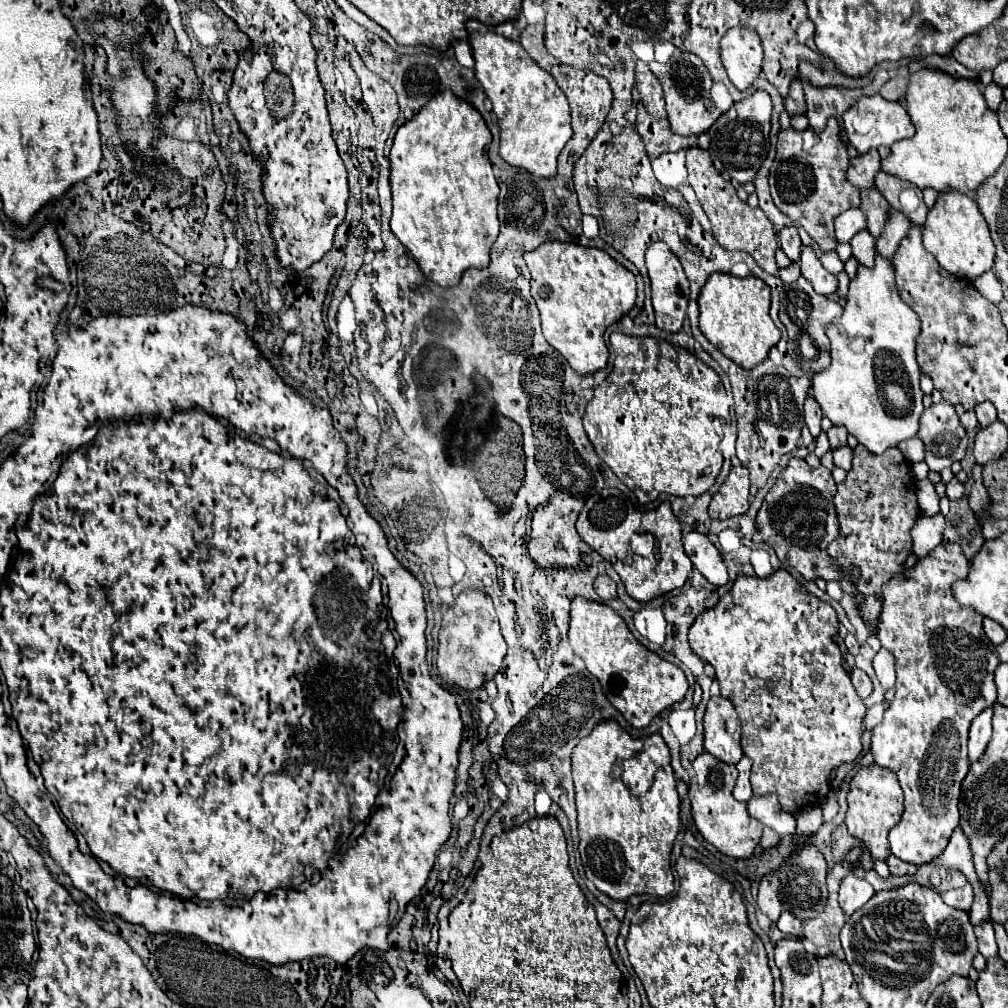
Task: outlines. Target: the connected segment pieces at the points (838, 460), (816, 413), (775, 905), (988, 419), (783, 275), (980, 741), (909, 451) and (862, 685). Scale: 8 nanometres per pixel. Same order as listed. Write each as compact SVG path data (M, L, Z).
M842 446L842 448L832 450L832 454L834 454L834 466L838 466L838 468L848 472L850 470L850 460L852 460L852 448Z
M808 396L806 404L804 404L804 420L806 420L806 426L810 428L810 434L816 438L822 432L822 428L820 428L822 410L820 410L818 402L812 396Z
M768 874L760 880L756 902L758 902L758 908L770 918L770 922L776 924L782 912L782 904L778 900L778 878L774 874Z
M982 402L982 404L978 404L978 406L974 408L974 412L976 412L976 418L978 418L978 422L980 422L982 428L984 428L986 424L992 424L992 422L996 420L996 408L994 408L992 402Z
M792 262L788 268L780 268L778 270L778 278L784 282L784 284L792 284L800 278L800 266L798 262Z
M986 708L986 712L982 712L978 718L974 718L974 724L970 726L970 740L968 740L968 756L970 762L976 762L992 736L992 726L990 726L990 718L992 718L992 708Z
M918 438L904 440L904 442L900 442L896 448L904 454L904 458L906 458L908 462L910 462L912 458L922 458L922 456L924 456L924 444L922 444L922 440L918 440Z
M854 668L850 672L850 678L852 678L852 686L858 692L858 696L862 700L866 700L870 696L870 692L872 692L872 680L868 678L868 674L862 672L862 670L858 670L858 668Z

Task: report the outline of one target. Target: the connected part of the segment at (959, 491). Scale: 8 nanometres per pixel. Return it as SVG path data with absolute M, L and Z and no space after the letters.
M952 478L948 484L946 484L946 496L950 500L958 500L964 496L964 484L960 484L956 478Z

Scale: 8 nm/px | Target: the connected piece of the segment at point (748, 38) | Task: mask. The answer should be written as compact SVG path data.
M734 26L720 40L722 64L730 82L738 90L746 90L762 72L762 46L754 28Z

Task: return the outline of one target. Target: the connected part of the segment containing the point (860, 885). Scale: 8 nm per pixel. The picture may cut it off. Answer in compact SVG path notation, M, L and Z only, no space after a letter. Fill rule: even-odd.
M846 876L840 882L840 908L846 916L852 916L874 896L874 888L858 876Z

